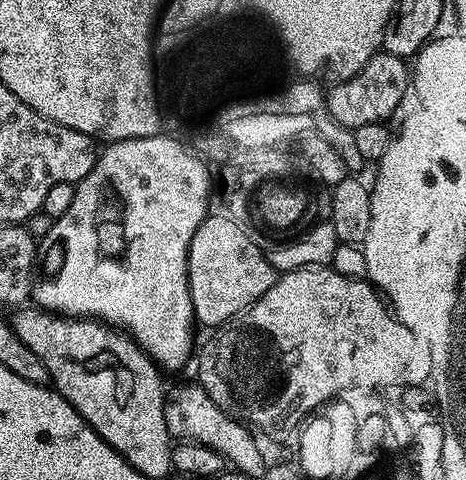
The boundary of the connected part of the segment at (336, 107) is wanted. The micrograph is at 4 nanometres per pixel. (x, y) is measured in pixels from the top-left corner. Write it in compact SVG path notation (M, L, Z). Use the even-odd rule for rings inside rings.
M379 51L364 63L364 67L352 79L339 81L329 86L325 94L326 112L329 120L338 125L343 125L347 131L353 131L365 124L389 122L393 111L403 98L403 86L408 80L408 65L401 61L391 51Z

